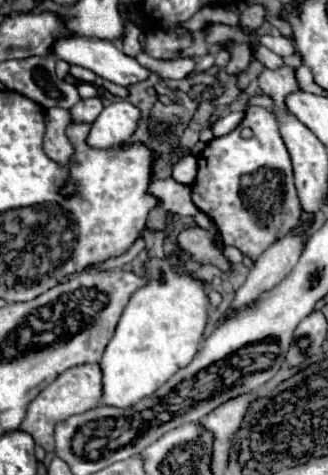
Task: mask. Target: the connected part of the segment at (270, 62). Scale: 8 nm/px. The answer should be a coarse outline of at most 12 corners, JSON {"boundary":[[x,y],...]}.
{"boundary":[[263,45],[251,51],[268,69],[279,68],[280,56]]}

